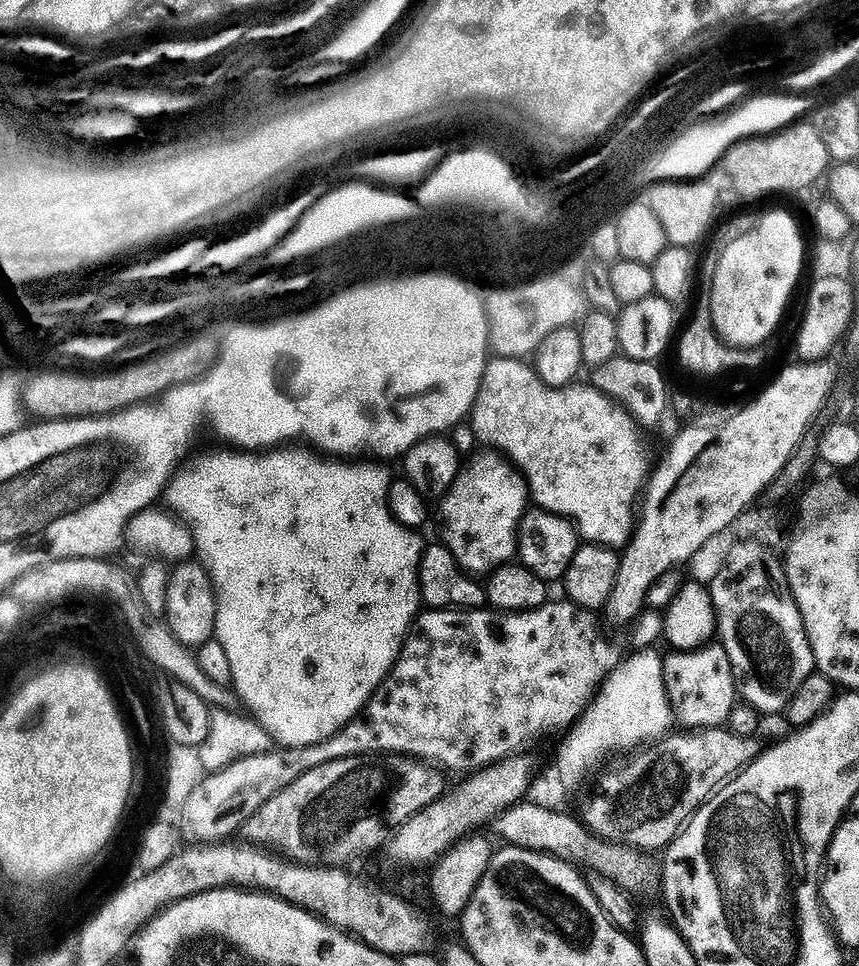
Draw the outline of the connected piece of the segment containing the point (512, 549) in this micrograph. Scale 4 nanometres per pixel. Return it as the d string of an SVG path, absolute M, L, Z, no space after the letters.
M502 464L494 468L465 467L439 505L444 519L442 543L465 573L491 574L513 563L516 556L516 529L526 515L526 484L508 468Z

